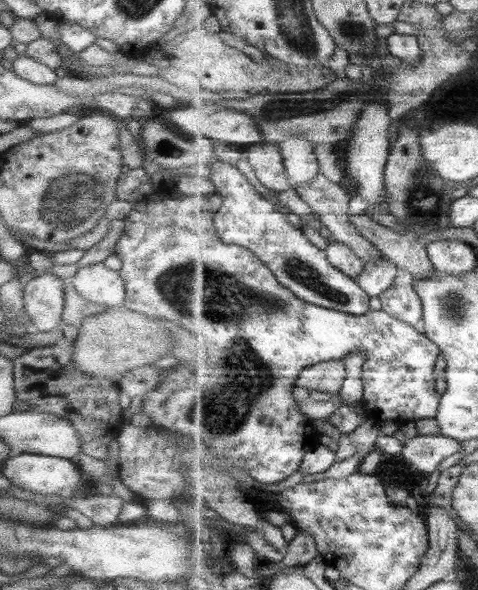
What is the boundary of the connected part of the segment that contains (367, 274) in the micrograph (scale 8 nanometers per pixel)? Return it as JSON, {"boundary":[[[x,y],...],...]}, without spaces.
{"boundary":[[[385,258],[367,263],[363,274],[357,281],[370,297],[379,297],[395,283],[400,273],[399,267]]]}

